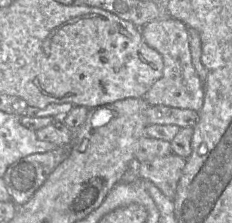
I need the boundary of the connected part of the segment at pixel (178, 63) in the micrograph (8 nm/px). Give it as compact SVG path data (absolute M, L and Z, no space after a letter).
M173 17L153 20L140 28L146 44L163 57L163 74L145 95L149 105L164 105L169 107L191 109L198 112L204 102L205 83L203 83L192 63L187 26Z

